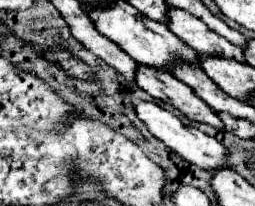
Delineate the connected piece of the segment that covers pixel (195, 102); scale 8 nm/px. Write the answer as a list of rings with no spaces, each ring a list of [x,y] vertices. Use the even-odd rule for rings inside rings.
[[[140,65],[140,71],[136,75],[136,85],[142,87],[146,93],[150,93],[154,99],[160,99],[176,107],[190,121],[208,123],[212,127],[224,129],[224,123],[220,121],[218,113],[212,111],[186,83],[180,83],[180,79],[176,79],[172,73]]]

